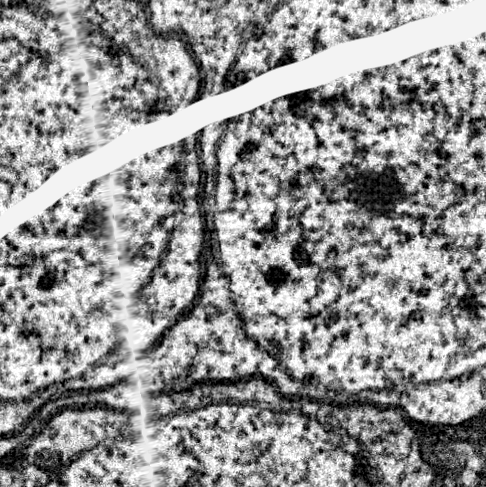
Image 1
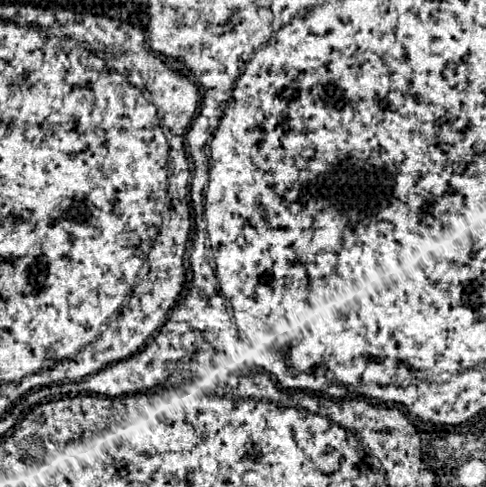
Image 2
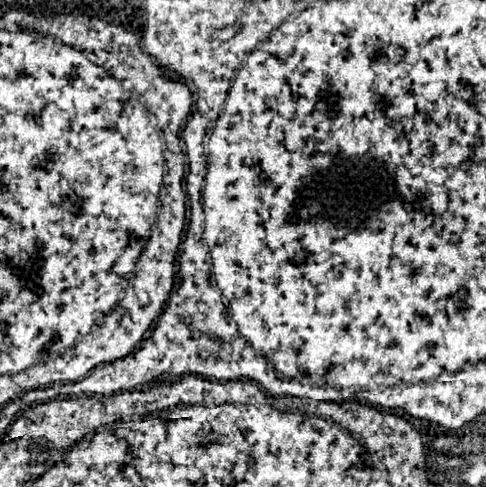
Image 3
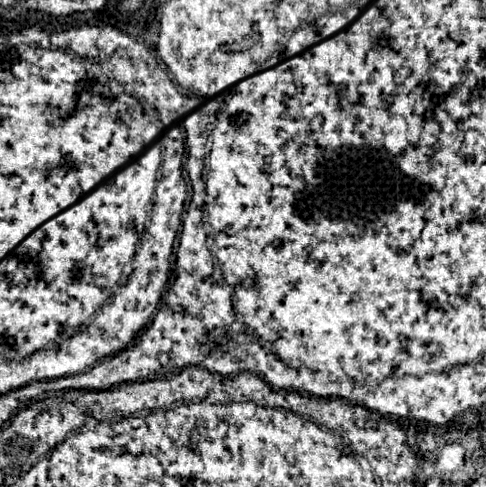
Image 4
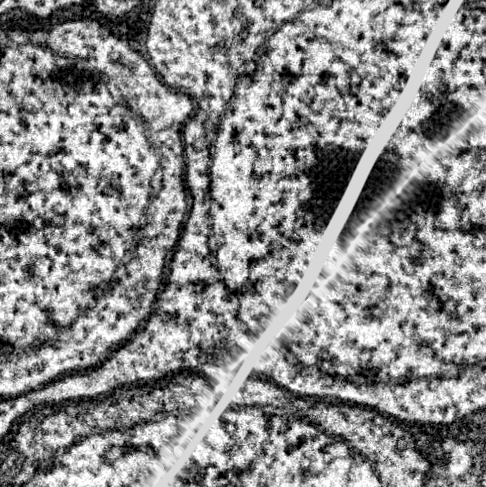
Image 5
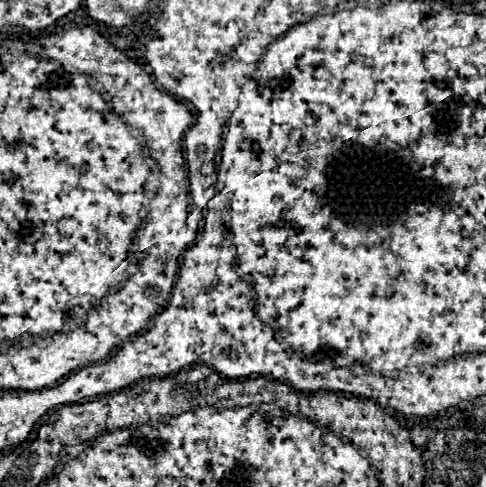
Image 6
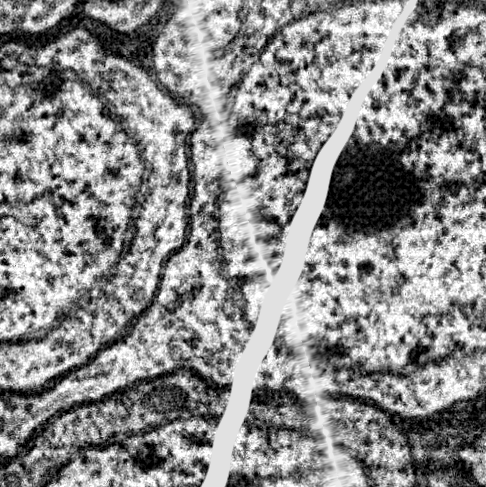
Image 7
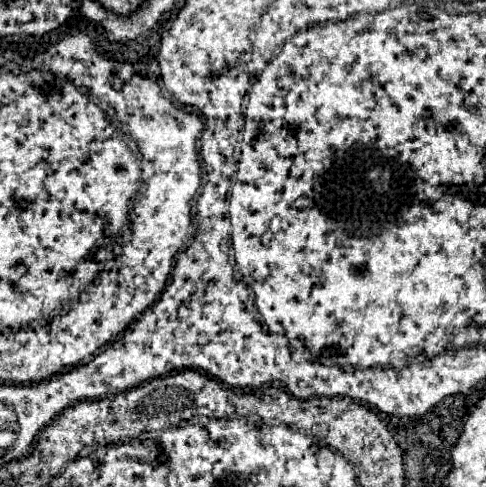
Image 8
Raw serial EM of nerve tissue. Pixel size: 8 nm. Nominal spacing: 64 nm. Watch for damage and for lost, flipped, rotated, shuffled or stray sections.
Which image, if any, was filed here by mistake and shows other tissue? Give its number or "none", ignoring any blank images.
none

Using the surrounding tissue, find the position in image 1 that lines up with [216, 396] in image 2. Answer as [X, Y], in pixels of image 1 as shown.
[216, 407]

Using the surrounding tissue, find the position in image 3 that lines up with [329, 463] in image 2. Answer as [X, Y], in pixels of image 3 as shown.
[332, 464]

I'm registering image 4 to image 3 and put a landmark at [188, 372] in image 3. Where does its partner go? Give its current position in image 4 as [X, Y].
[192, 364]

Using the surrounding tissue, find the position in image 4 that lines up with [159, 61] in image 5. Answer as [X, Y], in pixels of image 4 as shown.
[172, 68]

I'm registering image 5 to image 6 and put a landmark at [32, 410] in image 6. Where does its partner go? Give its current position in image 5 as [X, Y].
[15, 413]

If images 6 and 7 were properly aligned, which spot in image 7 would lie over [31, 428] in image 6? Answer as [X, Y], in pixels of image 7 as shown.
[21, 436]

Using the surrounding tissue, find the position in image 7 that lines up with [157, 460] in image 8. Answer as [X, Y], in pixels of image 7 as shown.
[150, 461]

